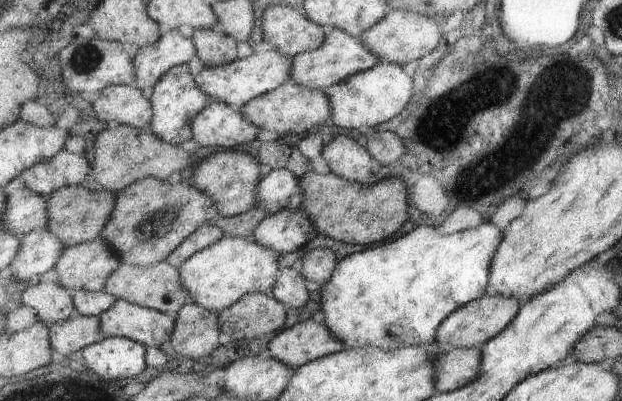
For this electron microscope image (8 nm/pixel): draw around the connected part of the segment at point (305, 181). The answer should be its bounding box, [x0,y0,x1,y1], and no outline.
[299,172,411,245]

